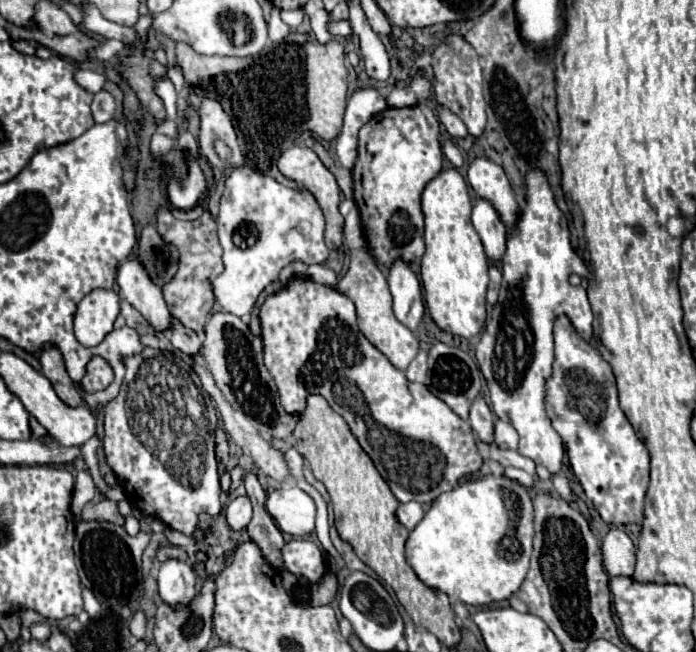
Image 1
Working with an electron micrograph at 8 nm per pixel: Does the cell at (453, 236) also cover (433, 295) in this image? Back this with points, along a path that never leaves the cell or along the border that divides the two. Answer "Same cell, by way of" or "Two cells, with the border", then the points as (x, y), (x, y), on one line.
Same cell, by way of (458, 245), (443, 253)

